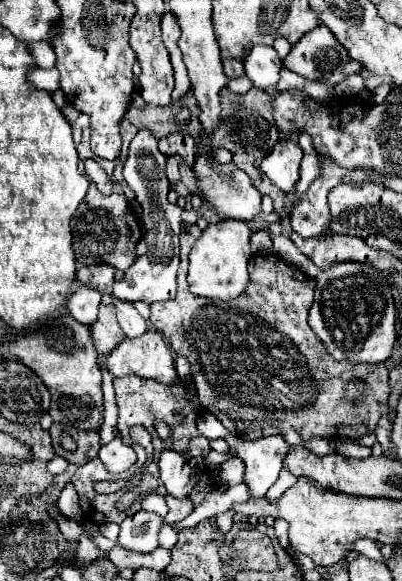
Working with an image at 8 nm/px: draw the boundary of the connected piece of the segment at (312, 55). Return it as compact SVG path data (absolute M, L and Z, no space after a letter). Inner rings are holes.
M318 25L316 29L308 31L302 41L298 41L292 51L286 55L284 59L284 67L292 69L294 73L306 77L306 79L312 79L312 81L326 81L328 85L338 85L340 81L346 79L346 75L350 73L362 73L364 71L364 65L350 59L348 51L344 49L344 45L340 45L340 41L332 35L332 31L326 27L326 25ZM324 75L330 75L330 77L324 77Z

